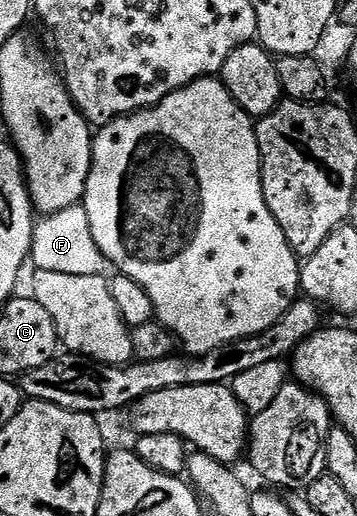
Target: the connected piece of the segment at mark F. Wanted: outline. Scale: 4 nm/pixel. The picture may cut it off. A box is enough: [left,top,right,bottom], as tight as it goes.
[29,203,118,280]

